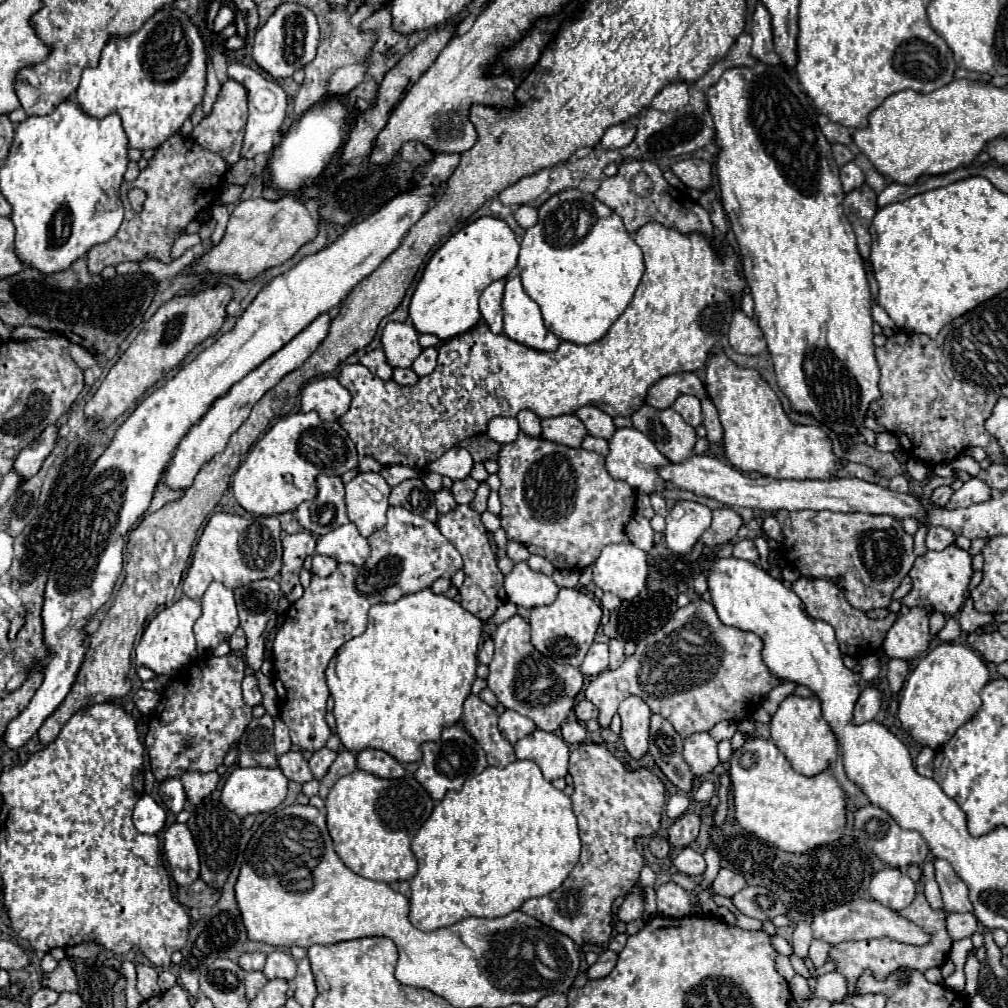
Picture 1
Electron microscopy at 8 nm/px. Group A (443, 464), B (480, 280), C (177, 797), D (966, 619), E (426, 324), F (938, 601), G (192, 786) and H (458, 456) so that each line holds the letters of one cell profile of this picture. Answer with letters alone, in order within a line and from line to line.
A H
B E
C
D
F
G

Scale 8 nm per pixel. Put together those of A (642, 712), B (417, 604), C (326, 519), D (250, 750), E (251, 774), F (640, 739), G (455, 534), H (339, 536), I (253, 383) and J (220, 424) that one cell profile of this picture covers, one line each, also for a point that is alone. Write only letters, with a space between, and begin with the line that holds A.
A F
B
C
D
E
G
H
I J

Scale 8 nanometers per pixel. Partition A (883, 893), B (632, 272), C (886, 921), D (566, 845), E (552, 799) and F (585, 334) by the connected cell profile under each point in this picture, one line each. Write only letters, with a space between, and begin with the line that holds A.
A
B F
C
D E

